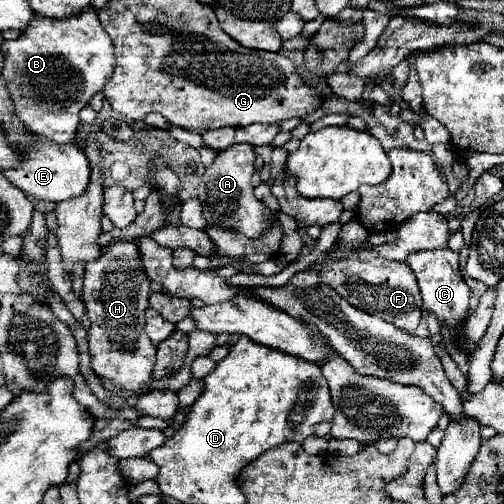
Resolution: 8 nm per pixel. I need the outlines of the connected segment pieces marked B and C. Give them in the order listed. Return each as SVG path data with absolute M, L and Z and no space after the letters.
M94 9L64 23L36 17L18 39L2 43L2 53L2 77L16 105L14 115L30 135L60 145L76 139L80 109L88 105L92 95L104 91L116 69L112 41L100 27Z
M430 249L430 251L414 251L408 255L406 263L414 269L420 291L422 291L422 301L424 301L424 309L432 315L436 315L438 325L440 327L448 327L450 333L450 341L454 345L454 349L458 353L464 351L464 343L454 335L454 329L458 323L466 321L466 317L470 315L468 309L468 301L470 301L470 289L462 279L460 267L458 267L458 253L450 251L450 249Z

